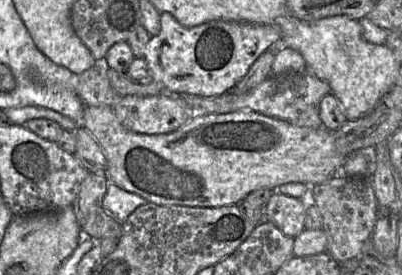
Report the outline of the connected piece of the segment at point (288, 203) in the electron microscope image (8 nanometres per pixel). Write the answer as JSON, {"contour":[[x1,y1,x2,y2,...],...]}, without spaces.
{"contour":[[274,192,264,207,264,219,273,223,288,237,297,237,304,229,308,203,312,199,299,199]]}

